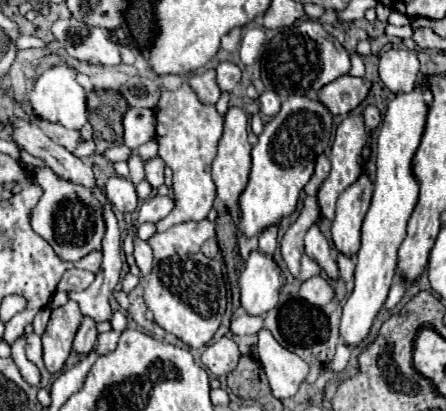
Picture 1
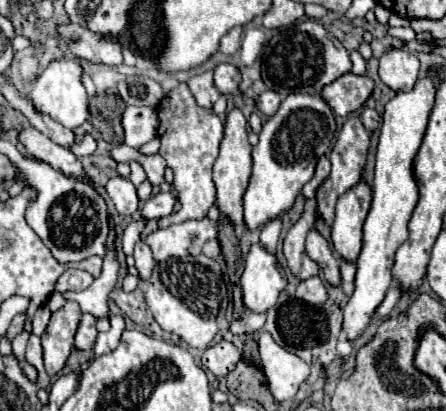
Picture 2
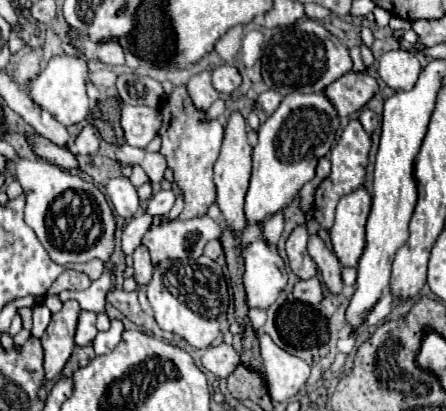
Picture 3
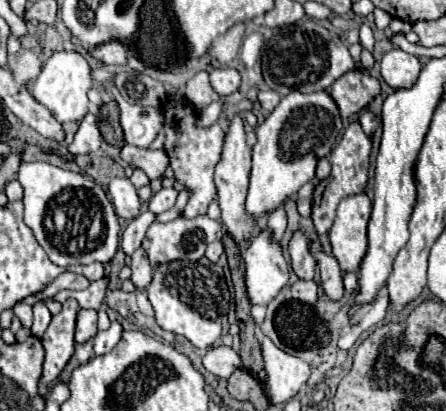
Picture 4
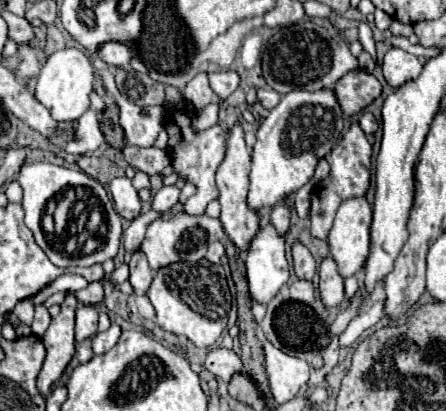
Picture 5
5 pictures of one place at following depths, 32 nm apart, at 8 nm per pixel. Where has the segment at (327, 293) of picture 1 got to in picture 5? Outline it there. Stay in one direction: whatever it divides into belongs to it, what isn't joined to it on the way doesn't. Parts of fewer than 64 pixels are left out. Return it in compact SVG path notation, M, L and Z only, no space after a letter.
M296 280L294 284L288 286L288 292L290 292L292 300L300 300L300 302L306 302L306 304L314 300L312 282L306 282L306 280Z

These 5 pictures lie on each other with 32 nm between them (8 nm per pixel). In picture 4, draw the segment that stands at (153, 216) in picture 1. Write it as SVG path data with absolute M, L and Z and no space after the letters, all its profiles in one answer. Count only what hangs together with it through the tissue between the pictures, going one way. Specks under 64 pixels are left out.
M162 188L160 192L156 192L148 204L148 208L154 212L154 214L162 214L166 210L170 210L174 204L176 204L176 198L178 198L178 190L176 188Z

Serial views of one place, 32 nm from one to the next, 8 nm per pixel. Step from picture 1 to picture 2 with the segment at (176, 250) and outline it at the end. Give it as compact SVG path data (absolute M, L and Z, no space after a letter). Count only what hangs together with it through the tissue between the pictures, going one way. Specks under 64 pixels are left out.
M208 216L202 220L188 220L172 224L168 228L156 228L144 238L144 244L150 246L156 262L166 258L184 258L198 256L204 242L218 236L218 222Z

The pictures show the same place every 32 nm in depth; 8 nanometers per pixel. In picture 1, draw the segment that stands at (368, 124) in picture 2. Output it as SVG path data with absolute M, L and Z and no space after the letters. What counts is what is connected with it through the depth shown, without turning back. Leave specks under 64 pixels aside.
M368 106L362 116L364 116L364 124L366 124L368 130L374 130L382 122L382 116L380 116L380 112L378 112L376 106Z

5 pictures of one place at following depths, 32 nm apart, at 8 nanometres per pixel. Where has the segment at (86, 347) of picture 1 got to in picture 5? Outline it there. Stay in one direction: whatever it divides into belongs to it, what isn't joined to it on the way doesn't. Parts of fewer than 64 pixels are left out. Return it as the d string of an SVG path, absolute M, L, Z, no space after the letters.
M78 304L76 308L76 340L94 336L98 330L98 310Z

